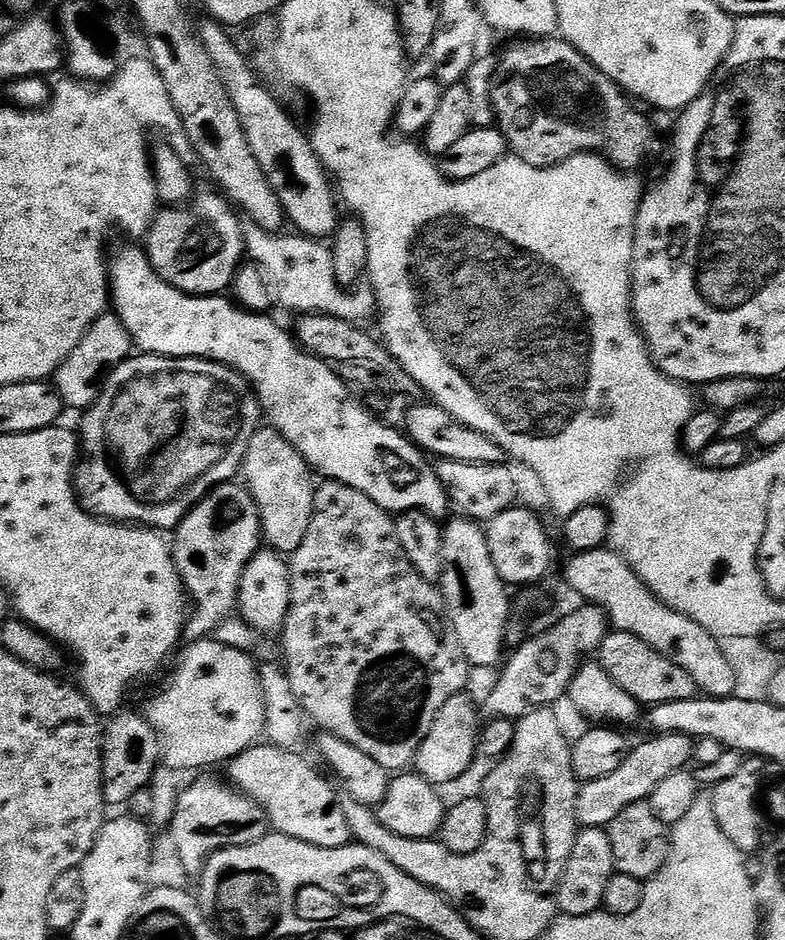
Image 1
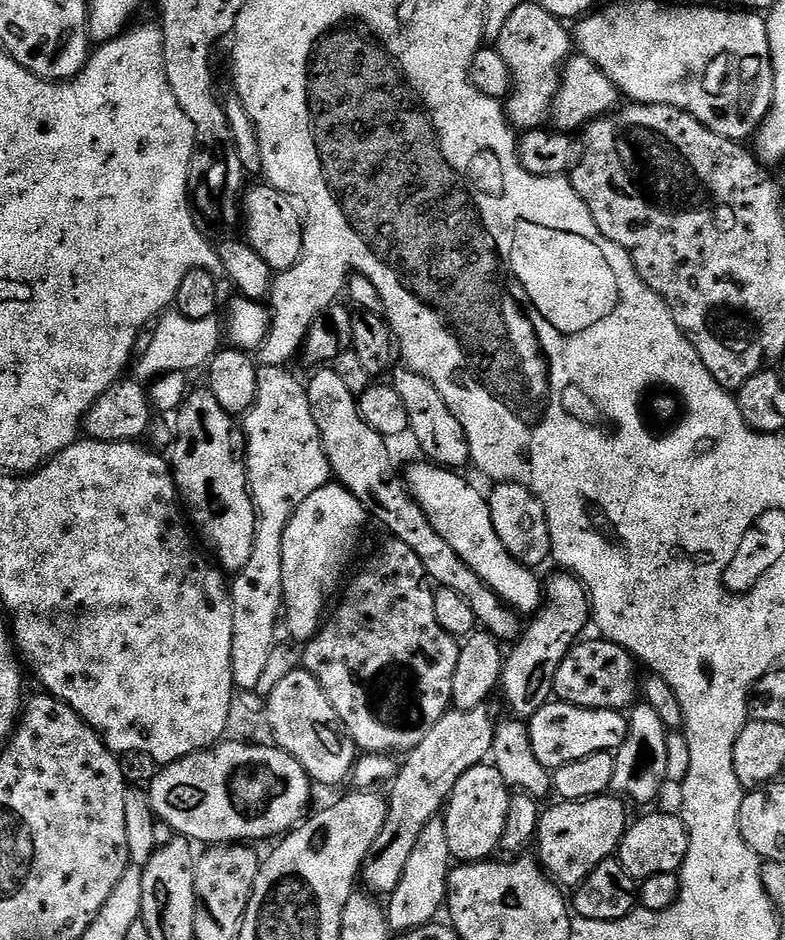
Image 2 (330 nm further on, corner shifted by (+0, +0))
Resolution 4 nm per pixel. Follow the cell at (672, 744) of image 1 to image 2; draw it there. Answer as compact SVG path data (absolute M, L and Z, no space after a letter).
M605 794L589 800L560 800L541 811L534 852L541 868L564 890L575 890L602 862L617 855L630 823L629 805L620 796Z

